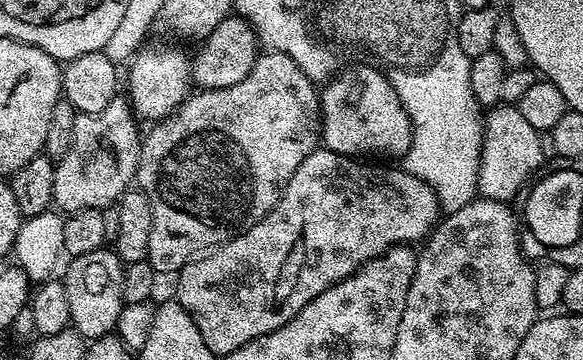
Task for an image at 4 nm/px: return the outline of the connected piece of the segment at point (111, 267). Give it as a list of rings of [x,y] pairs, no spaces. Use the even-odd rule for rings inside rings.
[[[98,249],[70,258],[69,268],[63,275],[63,282],[70,305],[71,327],[86,341],[92,341],[110,334],[119,321],[119,313],[126,302],[124,299],[125,267],[116,250]]]

